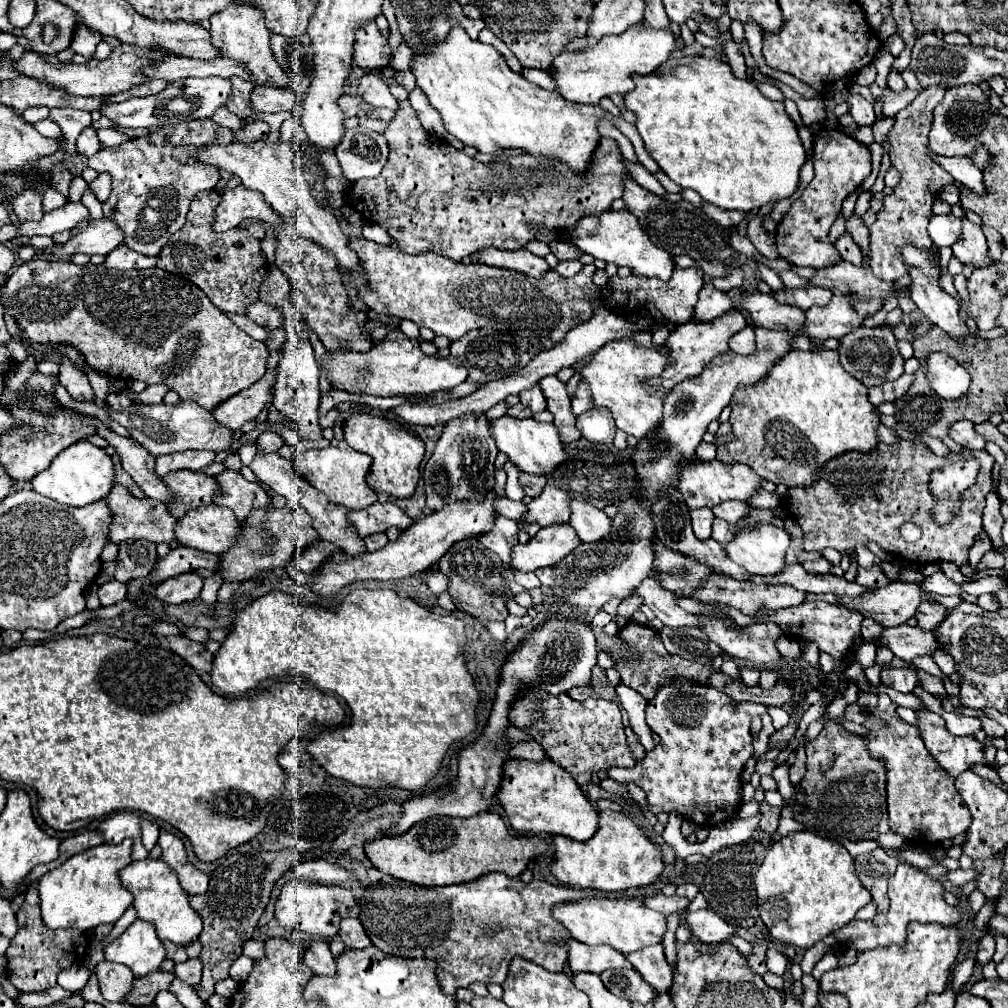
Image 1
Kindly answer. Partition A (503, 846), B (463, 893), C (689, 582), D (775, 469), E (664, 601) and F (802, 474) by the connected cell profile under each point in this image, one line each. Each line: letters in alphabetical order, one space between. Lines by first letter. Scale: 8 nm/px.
A
B
C
D F
E

